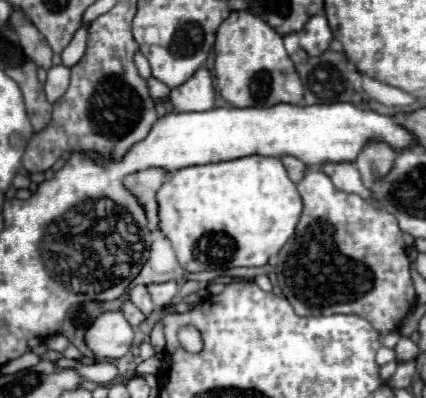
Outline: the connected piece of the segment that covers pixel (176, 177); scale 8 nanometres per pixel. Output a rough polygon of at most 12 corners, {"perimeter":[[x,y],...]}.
{"perimeter":[[280,159],[184,167],[156,193],[186,273],[262,267],[302,199]]}

